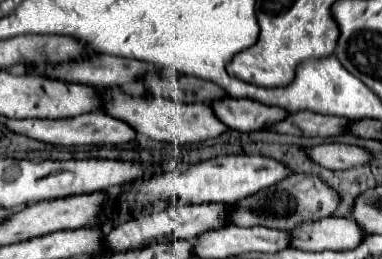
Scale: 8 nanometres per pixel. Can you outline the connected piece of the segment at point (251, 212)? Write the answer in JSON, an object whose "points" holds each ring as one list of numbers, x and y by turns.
{"points":[[293,174,293,176,285,178,283,182,279,182,277,186,265,188,265,190,257,192,255,196,233,204,231,222,235,226,267,226,267,228,293,230,299,224,333,216,337,206,339,206,339,194,331,186,327,186,319,176]]}

